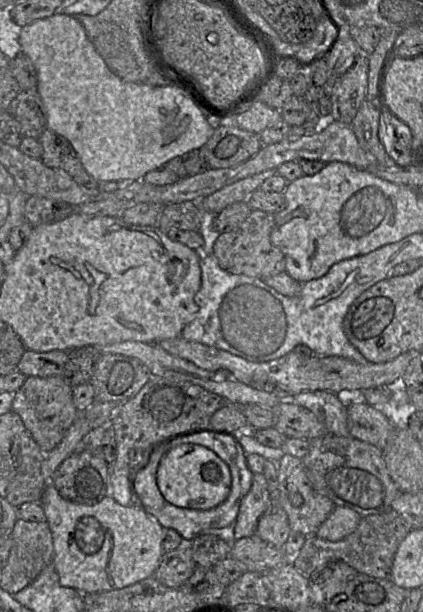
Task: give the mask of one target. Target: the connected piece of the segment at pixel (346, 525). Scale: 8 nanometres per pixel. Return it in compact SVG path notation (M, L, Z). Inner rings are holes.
M335 506L315 536L333 542L340 541L357 528L361 518L359 513L348 507Z

